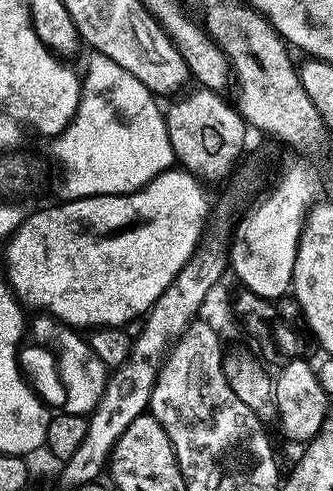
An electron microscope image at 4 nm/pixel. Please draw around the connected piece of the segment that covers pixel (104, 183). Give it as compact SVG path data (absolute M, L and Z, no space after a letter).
M91 53L82 76L82 96L81 102L78 105L77 112L74 114L73 120L70 122L70 125L66 127L64 133L57 135L55 137L55 142L53 144L53 152L55 163L58 165L60 171L60 179L58 182L59 193L62 192L61 197L65 201L70 201L72 199L84 199L88 196L94 195L116 195L116 194L130 194L132 191L138 190L142 186L146 186L152 179L157 175L160 175L165 170L169 170L173 167L175 163L175 156L172 152L171 141L168 140L167 124L165 113L161 108L161 105L158 106L157 97L151 92L150 89L146 88L144 84L140 82L133 76L132 73L121 68L118 63L112 61L108 56L104 56L99 53Z

